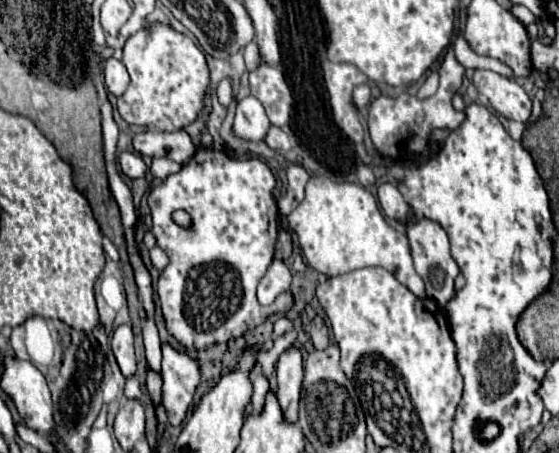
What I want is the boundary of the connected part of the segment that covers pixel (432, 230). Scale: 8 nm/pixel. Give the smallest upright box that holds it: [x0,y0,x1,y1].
[406,218,460,306]

